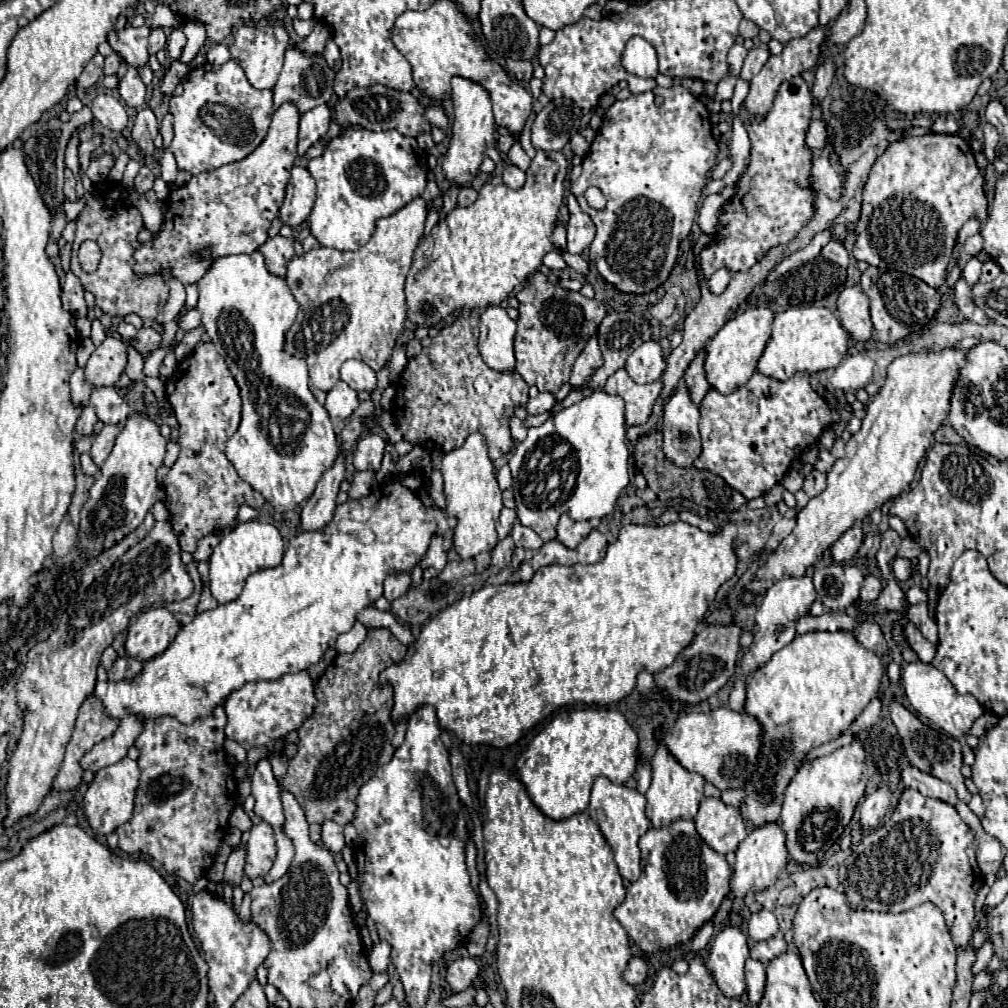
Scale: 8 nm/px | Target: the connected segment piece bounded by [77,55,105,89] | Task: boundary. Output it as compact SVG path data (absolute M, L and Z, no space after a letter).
M95 55L89 63L87 63L87 67L83 69L83 73L79 75L79 79L77 79L77 87L93 87L97 81L99 81L99 77L103 75L103 55Z

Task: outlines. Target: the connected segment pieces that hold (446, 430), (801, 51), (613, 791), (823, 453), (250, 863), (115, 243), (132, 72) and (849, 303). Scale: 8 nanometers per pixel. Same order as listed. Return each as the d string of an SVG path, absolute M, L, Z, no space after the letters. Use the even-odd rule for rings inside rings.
M461 315L453 325L433 337L433 343L423 347L417 359L407 363L401 375L401 387L395 395L393 417L409 443L429 447L429 439L433 439L433 447L443 453L459 449L467 435L479 431L493 451L489 459L495 461L513 447L509 419L517 405L527 403L529 385L519 373L495 373L483 363L477 349L478 324L478 318Z
M817 25L817 27L811 29L805 37L793 39L793 41L785 43L785 47L783 47L783 51L781 51L779 55L771 55L771 57L767 59L765 67L751 79L749 95L747 95L747 99L745 99L745 105L747 105L747 109L749 109L749 113L751 113L753 117L763 117L763 115L771 109L773 99L775 99L775 93L777 93L779 85L781 85L785 79L791 79L791 77L795 77L795 75L801 75L803 71L809 71L809 69L813 69L813 67L819 63L819 47L821 47L821 43L825 41L825 37L827 37L827 35L825 35L825 27Z
M599 777L591 789L591 803L589 803L587 813L599 825L603 837L607 839L609 847L613 849L615 863L619 867L621 877L629 883L637 881L639 873L641 873L637 841L651 825L645 815L645 797L637 789L627 789L625 785L611 783L607 777Z
M821 449L819 451L819 459L815 463L815 469L821 471L821 473L827 473L833 467L833 463L835 463L835 457L827 449Z
M265 821L251 827L251 837L245 845L245 875L253 881L265 877L273 865L277 847L273 827Z
M99 183L95 189L99 197L95 197L93 193L85 193L85 207L75 221L77 231L75 231L75 241L73 241L73 249L71 249L71 271L79 277L85 291L91 291L95 295L97 307L103 313L107 313L111 317L123 317L127 313L137 313L143 319L145 327L161 329L161 325L155 323L155 317L167 303L169 287L165 285L165 279L161 277L161 273L135 275L133 253L135 253L135 249L141 247L137 235L143 229L143 217L141 217L139 209L133 207L131 203L127 203L125 199L105 197L115 187L117 187L117 183ZM87 239L95 241L103 253L101 263L95 273L85 273L77 261L79 245Z
M129 67L125 77L119 83L119 93L121 99L129 105L129 107L141 107L145 103L145 85L137 73L137 69Z
M859 285L847 287L837 299L837 311L841 325L855 341L869 341L873 337L873 325L869 319L869 301Z

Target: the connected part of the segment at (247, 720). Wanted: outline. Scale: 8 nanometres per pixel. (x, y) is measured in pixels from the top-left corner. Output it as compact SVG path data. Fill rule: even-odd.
M307 671L295 675L283 675L275 681L255 681L247 683L241 689L233 691L225 699L225 713L227 713L227 739L237 741L245 749L255 745L271 747L279 737L287 737L289 731L299 729L301 723L311 717L315 709L315 685Z

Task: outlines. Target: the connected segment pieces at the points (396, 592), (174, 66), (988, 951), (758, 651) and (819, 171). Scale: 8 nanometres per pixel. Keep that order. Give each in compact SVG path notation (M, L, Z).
M401 571L401 573L393 573L385 579L385 597L387 601L393 601L395 597L401 597L407 589L411 587L411 573Z
M179 59L171 61L171 67L169 67L169 71L167 71L167 75L165 75L163 83L161 83L161 91L171 95L175 91L175 87L183 81L183 77L189 73L189 69L191 69L189 63L183 63Z
M985 943L985 945L977 951L977 955L975 955L975 963L973 963L973 967L971 967L971 973L973 973L973 975L981 973L981 971L987 967L987 963L989 963L991 957L993 957L993 949L991 949L991 945Z
M809 569L805 577L801 579L783 579L783 581L777 581L773 587L767 589L761 605L757 607L757 613L755 613L755 623L759 627L759 631L755 633L755 639L753 639L753 645L749 647L749 651L745 653L743 661L741 661L741 669L743 669L743 677L735 683L733 691L731 691L731 697L729 697L729 707L733 711L741 711L743 709L743 703L745 703L745 679L747 675L751 675L755 669L759 669L763 663L767 663L771 659L773 653L777 653L781 647L785 647L787 643L793 641L795 637L795 621L805 615L811 607L811 603L817 599L817 593L815 593L815 587L813 587L813 581L811 581L811 575L815 573L815 569Z
M815 157L813 171L811 171L811 185L815 191L825 193L831 201L837 201L841 197L843 181L839 173L831 167L827 157Z

